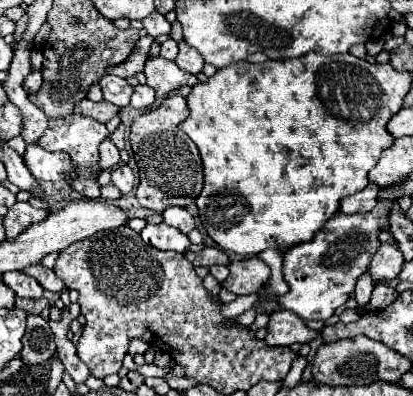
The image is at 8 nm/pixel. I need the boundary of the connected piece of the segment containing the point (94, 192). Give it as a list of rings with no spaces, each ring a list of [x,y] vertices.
[[[69,115],[65,119],[49,119],[49,129],[41,137],[41,147],[47,149],[47,151],[65,151],[65,153],[69,153],[73,163],[77,165],[77,173],[79,173],[79,179],[71,181],[71,187],[87,199],[99,199],[99,185],[95,181],[95,171],[99,167],[97,165],[99,163],[97,147],[107,135],[109,133],[107,133],[103,123],[97,123],[95,119],[89,119],[89,117],[83,117],[83,115]]]

